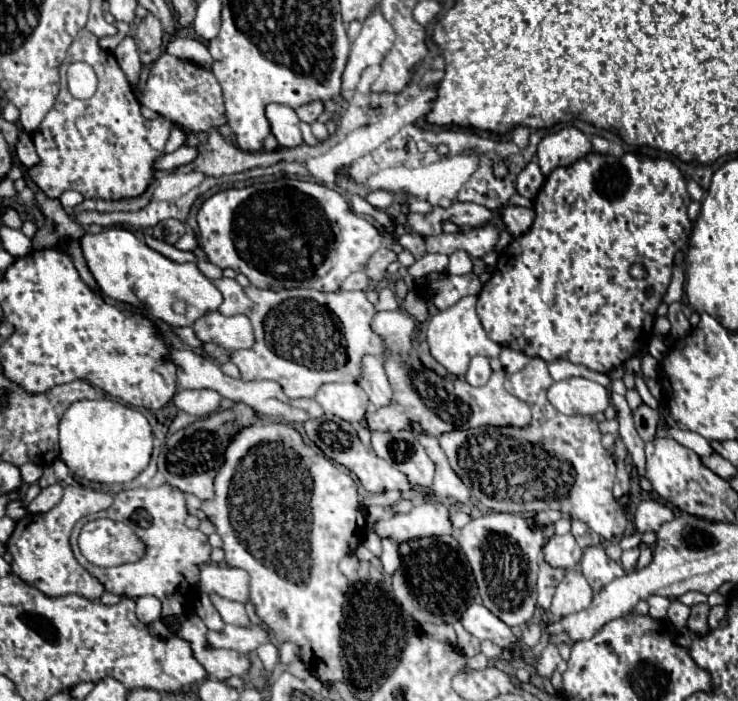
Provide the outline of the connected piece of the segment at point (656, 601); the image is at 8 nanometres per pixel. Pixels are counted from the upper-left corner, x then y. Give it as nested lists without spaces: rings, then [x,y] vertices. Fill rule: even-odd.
[[[651,595],[649,599],[647,599],[647,603],[649,603],[649,615],[651,617],[657,617],[657,619],[665,619],[667,617],[667,609],[669,609],[669,599],[667,597],[661,597],[661,595]]]

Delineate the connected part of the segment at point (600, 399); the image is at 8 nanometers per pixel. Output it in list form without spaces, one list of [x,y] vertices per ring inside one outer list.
[[[583,377],[553,383],[547,391],[547,399],[563,415],[593,415],[609,407],[607,389]]]

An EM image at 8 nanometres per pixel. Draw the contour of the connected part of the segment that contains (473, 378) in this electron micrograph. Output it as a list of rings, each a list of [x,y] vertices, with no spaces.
[[[477,355],[477,357],[473,357],[473,361],[465,373],[465,381],[473,387],[481,387],[481,385],[485,385],[485,381],[489,381],[489,375],[491,375],[489,359]]]

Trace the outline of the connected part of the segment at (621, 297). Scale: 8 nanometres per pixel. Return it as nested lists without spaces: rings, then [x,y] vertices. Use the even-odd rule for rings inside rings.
[[[589,153],[583,159],[575,161],[569,167],[557,167],[547,179],[539,195],[535,197],[535,223],[531,229],[513,239],[509,247],[499,255],[499,261],[495,265],[495,275],[483,285],[479,297],[477,297],[477,315],[481,319],[481,325],[487,333],[489,339],[499,343],[501,347],[511,347],[517,351],[523,351],[529,357],[539,357],[543,361],[555,361],[555,359],[567,359],[577,365],[585,365],[591,371],[599,373],[609,373],[623,365],[627,359],[639,355],[643,347],[649,345],[649,339],[653,335],[653,323],[655,323],[655,311],[659,303],[665,297],[665,291],[671,281],[671,269],[673,269],[673,255],[689,241],[691,233],[691,221],[687,217],[687,207],[691,199],[687,193],[687,183],[681,171],[669,161],[669,159],[651,159],[647,155],[635,155],[635,153],[625,153],[623,157],[613,157],[613,155],[601,155],[601,153]],[[633,263],[641,263],[647,275],[643,279],[633,279],[629,275],[629,269]],[[653,287],[653,295],[647,295],[645,289]]]

